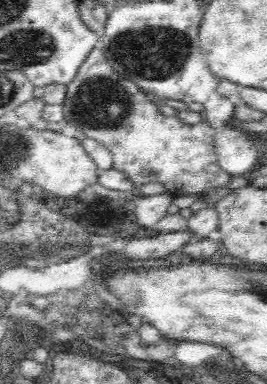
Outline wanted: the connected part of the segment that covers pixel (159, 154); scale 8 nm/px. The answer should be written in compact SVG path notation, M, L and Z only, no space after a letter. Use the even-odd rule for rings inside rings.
M101 45L82 63L74 80L65 85L62 103L63 120L66 120L68 125L82 130L86 138L103 144L112 155L114 168L123 172L128 180L133 182L134 187L147 182L158 183L164 187L165 193L175 198L182 198L182 196L224 190L237 177L224 171L218 164L214 148L215 131L208 126L208 122L203 120L191 125L178 117L163 114L157 100L112 68Z

